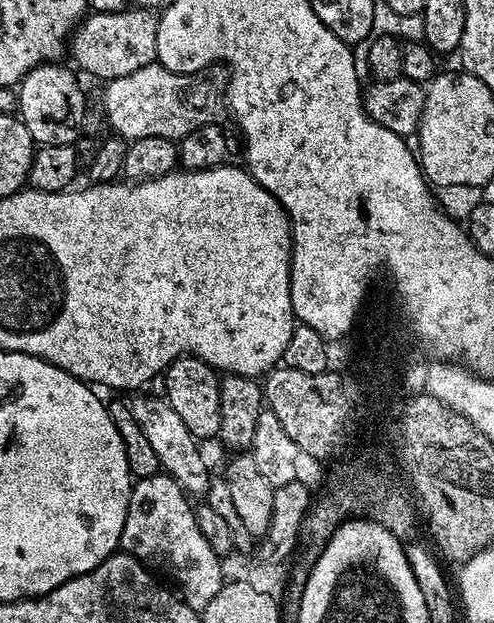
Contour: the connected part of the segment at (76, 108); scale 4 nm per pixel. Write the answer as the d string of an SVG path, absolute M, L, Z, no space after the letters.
M59 62L42 63L24 76L18 87L18 118L30 129L33 144L72 145L84 127L84 91L68 67Z

